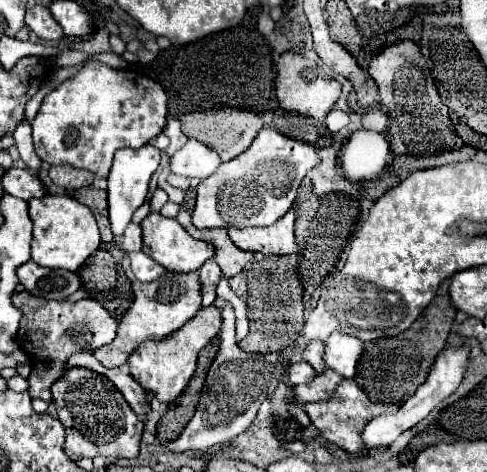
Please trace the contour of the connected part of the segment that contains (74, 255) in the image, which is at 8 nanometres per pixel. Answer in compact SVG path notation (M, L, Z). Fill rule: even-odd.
M45 195L41 199L29 201L29 217L33 219L31 259L41 267L77 271L101 245L93 213L69 195Z

